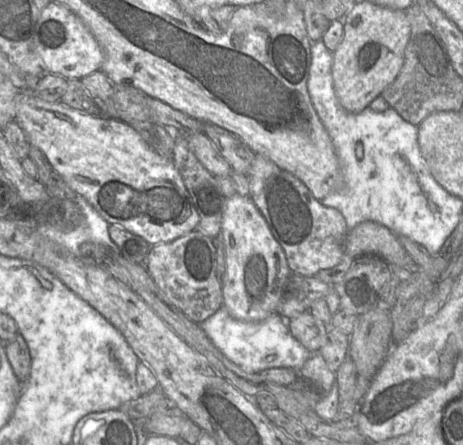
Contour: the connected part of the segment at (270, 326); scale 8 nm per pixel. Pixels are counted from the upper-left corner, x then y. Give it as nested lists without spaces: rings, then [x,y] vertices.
[[[222,306],[199,325],[214,346],[245,372],[259,373],[271,368],[290,368],[299,372],[312,353],[292,336],[289,320],[274,313],[259,322],[241,321],[231,317]]]

